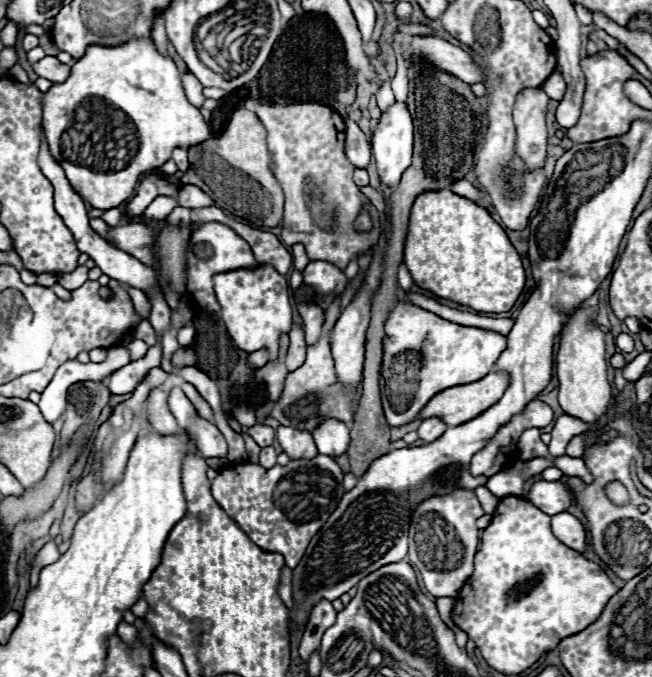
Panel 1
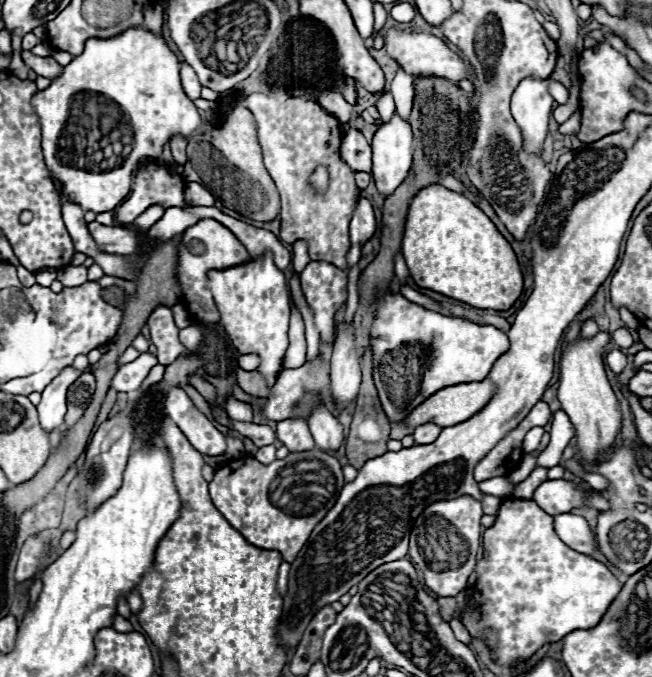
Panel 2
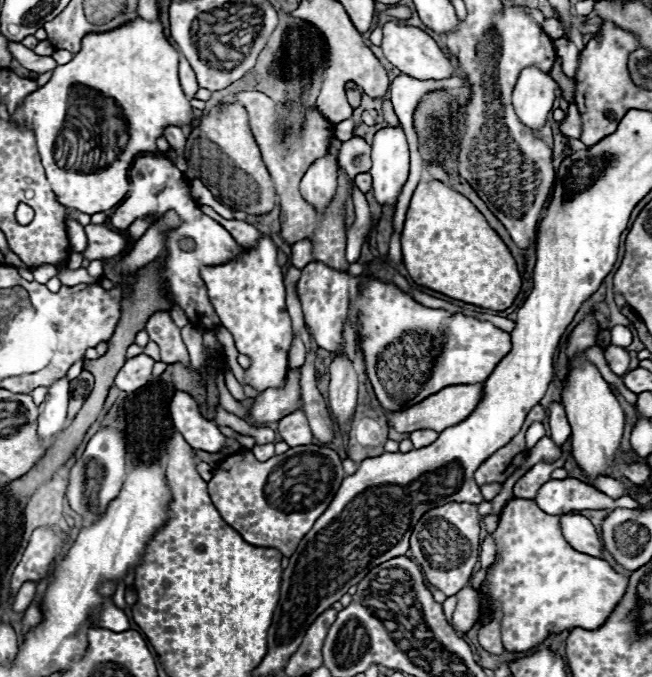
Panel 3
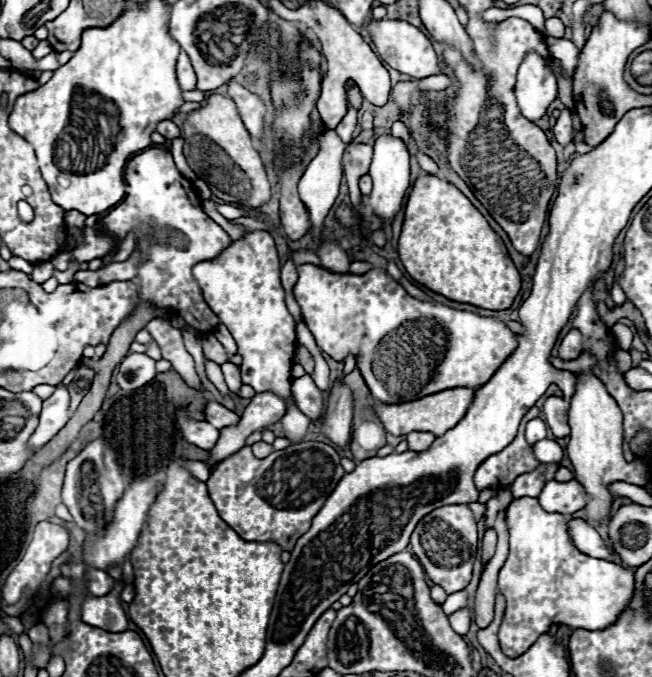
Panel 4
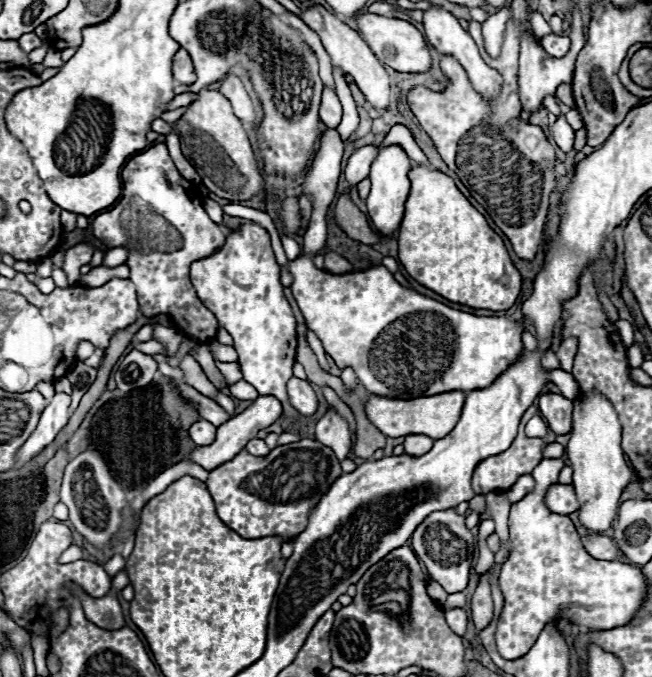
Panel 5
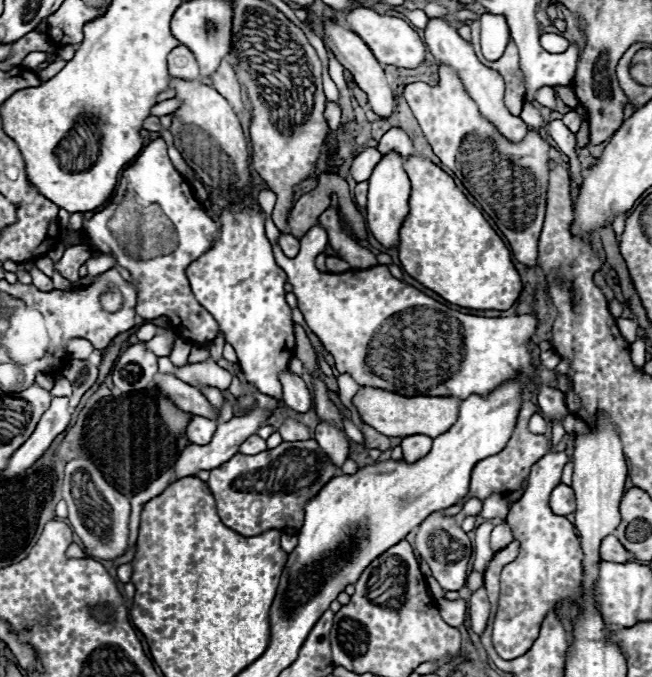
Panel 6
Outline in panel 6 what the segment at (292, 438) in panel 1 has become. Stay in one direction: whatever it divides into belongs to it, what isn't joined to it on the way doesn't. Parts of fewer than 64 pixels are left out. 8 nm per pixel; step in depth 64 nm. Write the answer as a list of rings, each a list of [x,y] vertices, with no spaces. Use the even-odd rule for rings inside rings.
[[[246,196],[242,202],[224,206],[216,224],[218,238],[208,252],[188,266],[186,276],[196,300],[216,318],[226,342],[234,346],[248,382],[254,382],[260,392],[282,400],[278,374],[288,368],[294,356],[294,328],[284,300],[286,274],[274,262],[272,246],[264,234],[264,214]],[[234,206],[240,206],[240,210],[234,210]]]

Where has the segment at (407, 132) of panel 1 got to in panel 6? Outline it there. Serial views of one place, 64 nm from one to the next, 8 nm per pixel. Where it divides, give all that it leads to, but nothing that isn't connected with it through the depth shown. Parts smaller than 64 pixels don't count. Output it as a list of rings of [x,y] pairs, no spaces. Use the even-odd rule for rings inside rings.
[[[396,152],[382,156],[378,166],[374,168],[370,180],[370,190],[368,190],[368,208],[366,208],[366,224],[372,232],[372,236],[384,246],[384,248],[394,248],[398,244],[400,236],[400,226],[408,216],[408,198],[410,198],[410,180],[404,172],[404,158],[398,156]]]

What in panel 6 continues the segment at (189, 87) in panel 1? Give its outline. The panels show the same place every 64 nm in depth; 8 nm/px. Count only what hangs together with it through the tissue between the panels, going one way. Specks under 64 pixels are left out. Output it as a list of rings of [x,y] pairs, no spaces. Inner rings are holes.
[[[180,44],[168,56],[168,72],[172,78],[196,80],[198,78],[198,62],[194,60],[194,54],[186,46]]]

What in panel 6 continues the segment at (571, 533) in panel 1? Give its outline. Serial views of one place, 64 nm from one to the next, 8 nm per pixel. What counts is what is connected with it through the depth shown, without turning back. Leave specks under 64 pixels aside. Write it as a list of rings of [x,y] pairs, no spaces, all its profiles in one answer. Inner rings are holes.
[[[606,536],[600,544],[600,558],[608,562],[636,562],[636,556],[630,554],[616,536]]]

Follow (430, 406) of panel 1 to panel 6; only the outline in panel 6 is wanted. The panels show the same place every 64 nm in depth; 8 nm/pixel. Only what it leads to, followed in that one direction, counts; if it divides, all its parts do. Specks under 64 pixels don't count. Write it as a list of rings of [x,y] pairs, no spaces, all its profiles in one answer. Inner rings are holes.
[[[360,386],[360,390],[352,398],[354,408],[358,410],[364,424],[376,428],[384,436],[412,436],[412,434],[426,434],[430,438],[440,436],[446,432],[454,420],[458,418],[458,398],[450,396],[400,396],[396,392],[386,392],[380,388]]]

